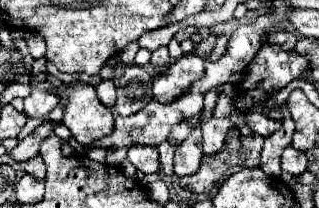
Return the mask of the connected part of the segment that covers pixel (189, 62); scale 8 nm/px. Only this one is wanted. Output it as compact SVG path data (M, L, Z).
M183 55L177 63L173 63L163 75L159 75L153 83L153 99L159 103L173 103L185 91L193 87L195 81L205 75L205 59L197 55Z

